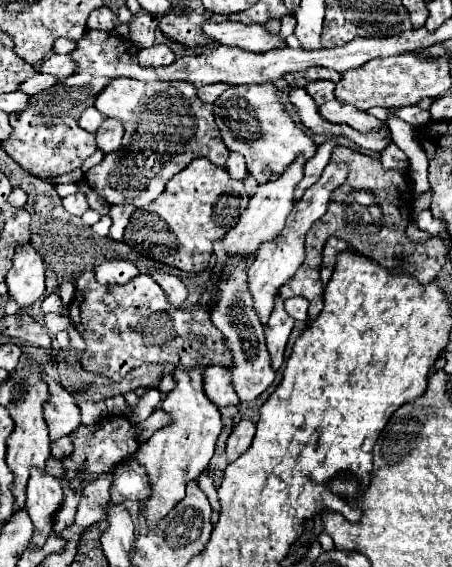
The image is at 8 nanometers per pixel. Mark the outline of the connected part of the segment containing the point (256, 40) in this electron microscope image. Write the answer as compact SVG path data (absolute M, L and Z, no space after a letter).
M207 22L203 32L209 34L215 42L225 46L239 46L249 52L267 52L275 48L287 46L287 42L279 34L267 32L261 24L241 24L241 22Z

